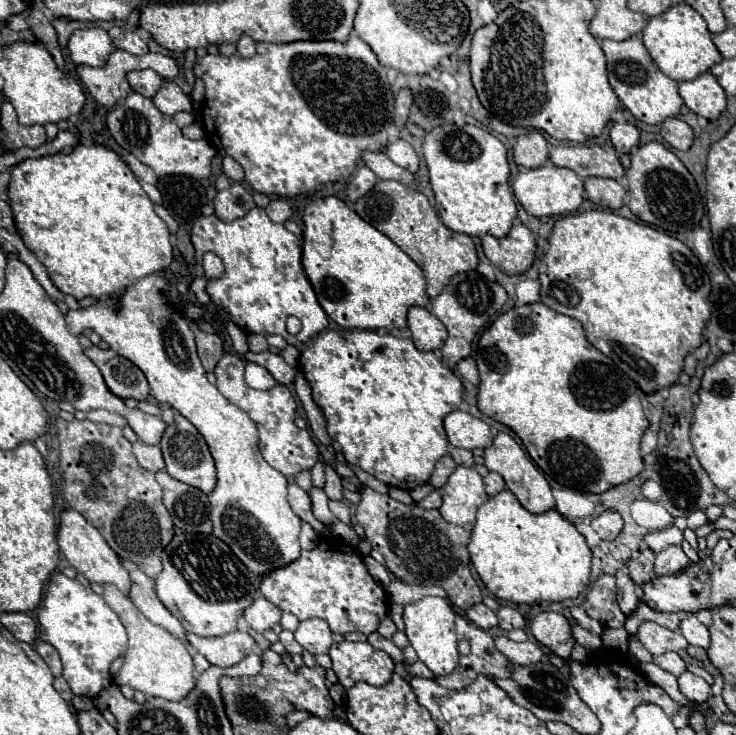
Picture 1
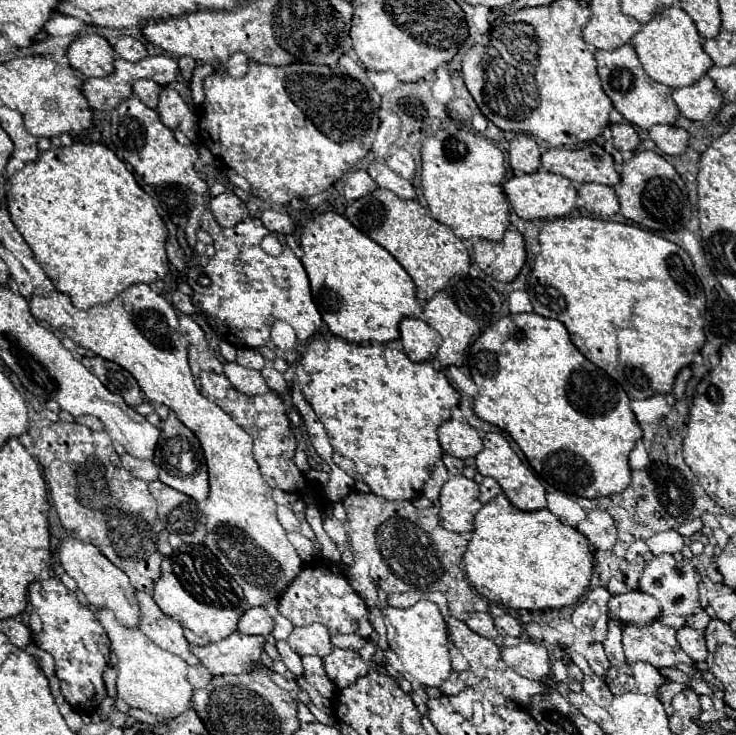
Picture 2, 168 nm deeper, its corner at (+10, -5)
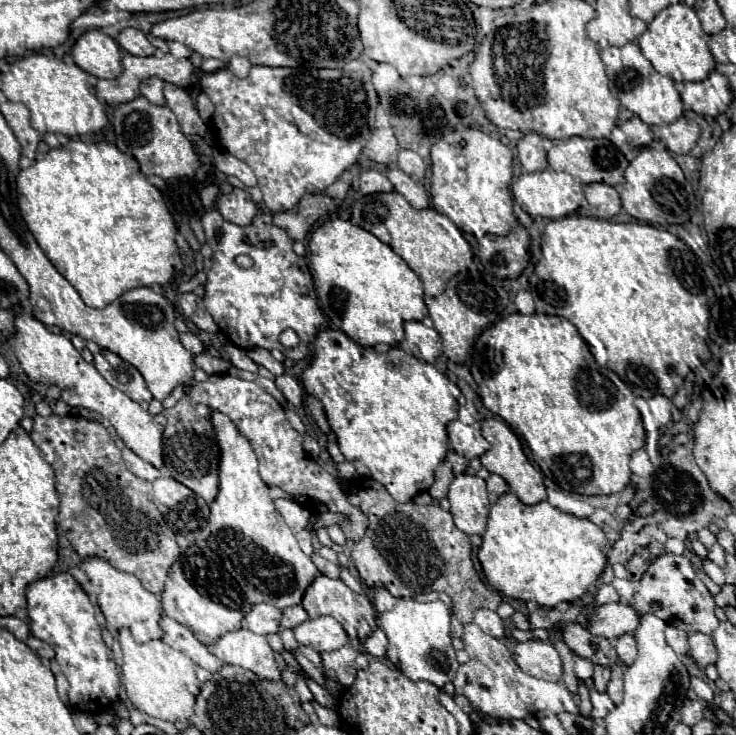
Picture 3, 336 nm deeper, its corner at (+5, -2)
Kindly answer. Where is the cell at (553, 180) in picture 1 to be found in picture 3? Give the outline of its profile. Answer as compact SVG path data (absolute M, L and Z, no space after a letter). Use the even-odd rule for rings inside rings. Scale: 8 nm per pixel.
M544 170L544 172L532 172L532 174L522 174L514 184L512 184L512 194L516 204L528 212L530 216L542 216L542 218L564 218L568 214L574 214L578 208L586 204L582 184L576 182L568 172L554 172L554 170Z

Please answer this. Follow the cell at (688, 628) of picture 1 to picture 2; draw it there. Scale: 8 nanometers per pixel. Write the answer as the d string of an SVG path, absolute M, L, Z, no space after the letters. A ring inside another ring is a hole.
M683 627L677 631L677 643L679 647L695 661L705 661L707 657L707 649L705 649L705 637L701 629L693 629L693 627Z

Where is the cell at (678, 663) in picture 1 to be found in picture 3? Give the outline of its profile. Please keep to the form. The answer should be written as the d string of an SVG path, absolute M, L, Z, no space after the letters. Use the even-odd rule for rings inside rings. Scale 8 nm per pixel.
M691 678L690 688L700 696L700 699L706 700L706 702L712 702L714 692L712 692L712 688L702 678Z

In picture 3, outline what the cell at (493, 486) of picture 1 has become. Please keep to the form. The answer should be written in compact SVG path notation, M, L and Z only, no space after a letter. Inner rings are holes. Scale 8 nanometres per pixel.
M492 474L492 476L486 480L486 484L488 484L488 494L490 494L490 502L492 502L492 504L494 504L504 492L508 492L506 480L504 480L502 476L498 476L498 474Z

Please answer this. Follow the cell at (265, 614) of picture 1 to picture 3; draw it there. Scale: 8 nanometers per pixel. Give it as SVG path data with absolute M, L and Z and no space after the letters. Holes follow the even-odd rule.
M254 604L252 610L244 618L244 626L256 634L268 636L280 632L282 610L270 604Z

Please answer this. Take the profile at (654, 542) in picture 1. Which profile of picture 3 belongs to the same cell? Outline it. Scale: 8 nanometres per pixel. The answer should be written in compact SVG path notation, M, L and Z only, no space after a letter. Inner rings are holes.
M708 528L702 529L700 532L688 536L690 540L699 540L707 550L717 542L716 535L714 535Z

